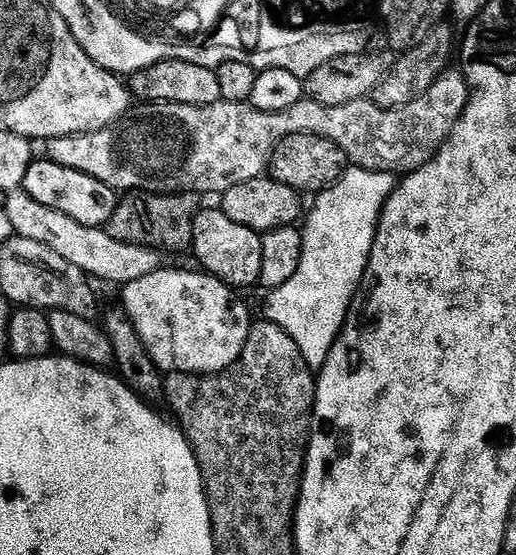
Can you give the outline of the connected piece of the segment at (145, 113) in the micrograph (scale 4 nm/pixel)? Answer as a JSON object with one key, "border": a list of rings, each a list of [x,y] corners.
{"border":[[[308,98],[302,99],[299,104],[295,104],[292,108],[284,109],[283,112],[260,112],[248,102],[229,102],[221,99],[215,104],[211,105],[185,105],[175,104],[174,102],[156,102],[156,103],[140,103],[130,111],[130,118],[121,119],[118,122],[118,129],[121,130],[121,142],[125,146],[131,146],[131,150],[53,150],[47,154],[48,159],[59,164],[61,167],[74,168],[77,172],[83,172],[85,175],[91,176],[93,179],[99,180],[100,183],[107,184],[112,190],[118,192],[144,192],[144,193],[157,193],[157,194],[170,194],[180,192],[194,192],[203,194],[207,192],[220,196],[225,194],[237,184],[237,180],[241,180],[241,154],[267,154],[272,156],[275,148],[285,138],[291,135],[319,135],[324,139],[337,140],[337,126],[341,126],[341,122],[345,122],[345,118],[341,118],[341,114],[337,114],[337,110],[345,110],[343,105],[327,106],[319,104],[317,101],[311,101]]]}

